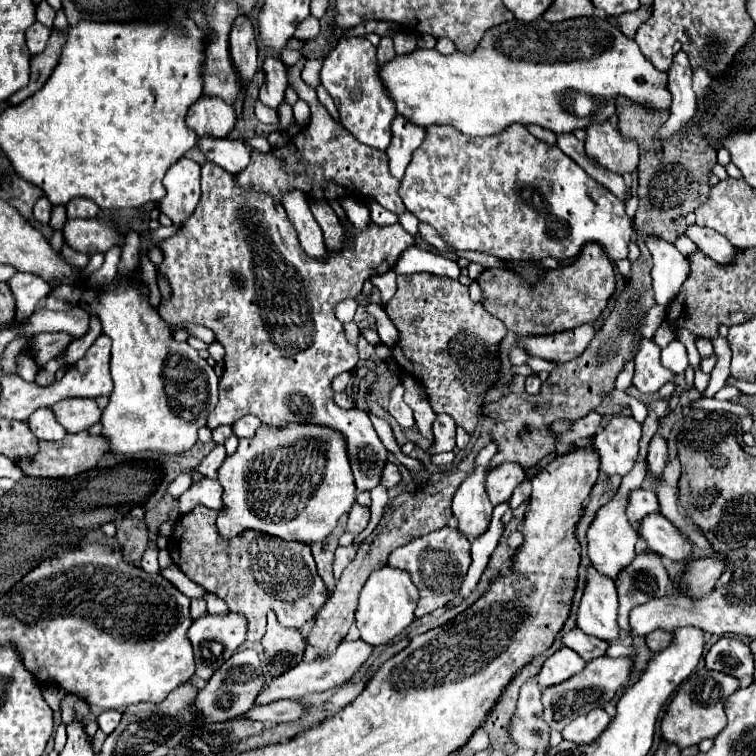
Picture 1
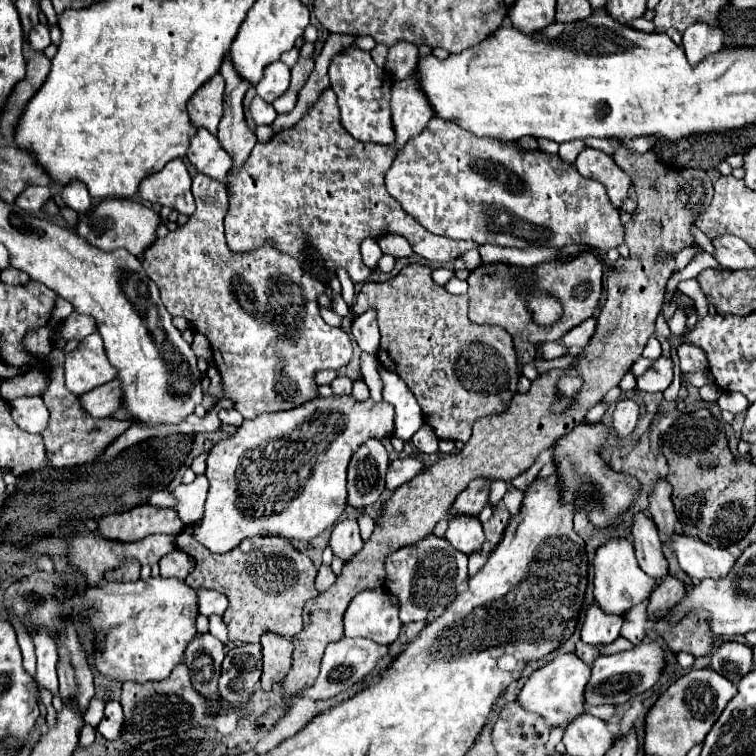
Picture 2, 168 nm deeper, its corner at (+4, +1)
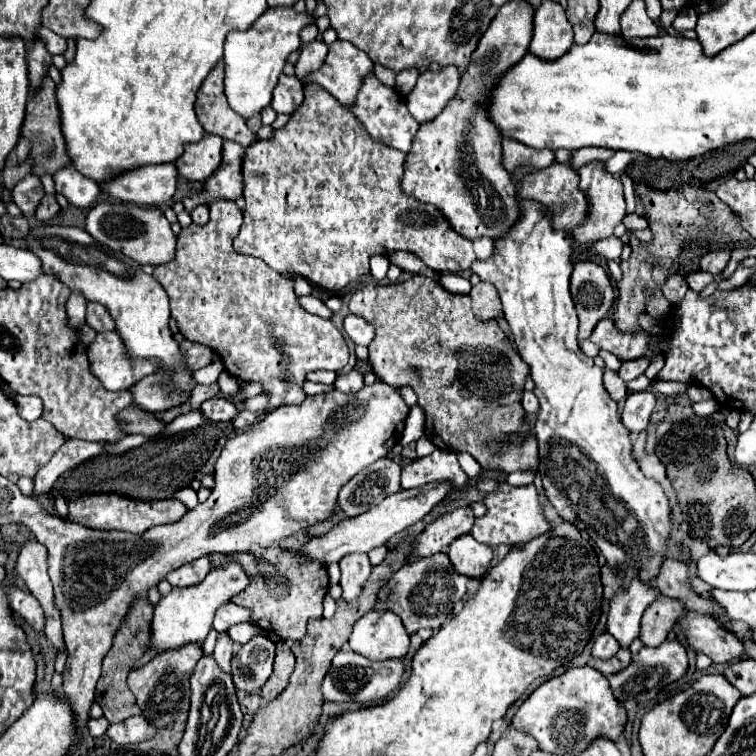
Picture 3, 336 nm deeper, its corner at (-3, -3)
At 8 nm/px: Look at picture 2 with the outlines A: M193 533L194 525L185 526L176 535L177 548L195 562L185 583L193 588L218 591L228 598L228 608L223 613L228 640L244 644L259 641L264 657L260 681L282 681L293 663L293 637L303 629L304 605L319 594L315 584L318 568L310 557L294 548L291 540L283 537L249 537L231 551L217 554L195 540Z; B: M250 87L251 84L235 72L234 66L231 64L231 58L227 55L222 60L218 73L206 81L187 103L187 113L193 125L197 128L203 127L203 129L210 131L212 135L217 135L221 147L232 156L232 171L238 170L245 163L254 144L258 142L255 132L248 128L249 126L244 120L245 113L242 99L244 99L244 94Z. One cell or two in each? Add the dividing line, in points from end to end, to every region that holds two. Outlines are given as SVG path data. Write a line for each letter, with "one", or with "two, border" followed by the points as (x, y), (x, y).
A: two, border (292, 638), (266, 629), (258, 640)
B: two, border (218, 72), (224, 82), (224, 90), (222, 96), (222, 116), (217, 124), (217, 134)

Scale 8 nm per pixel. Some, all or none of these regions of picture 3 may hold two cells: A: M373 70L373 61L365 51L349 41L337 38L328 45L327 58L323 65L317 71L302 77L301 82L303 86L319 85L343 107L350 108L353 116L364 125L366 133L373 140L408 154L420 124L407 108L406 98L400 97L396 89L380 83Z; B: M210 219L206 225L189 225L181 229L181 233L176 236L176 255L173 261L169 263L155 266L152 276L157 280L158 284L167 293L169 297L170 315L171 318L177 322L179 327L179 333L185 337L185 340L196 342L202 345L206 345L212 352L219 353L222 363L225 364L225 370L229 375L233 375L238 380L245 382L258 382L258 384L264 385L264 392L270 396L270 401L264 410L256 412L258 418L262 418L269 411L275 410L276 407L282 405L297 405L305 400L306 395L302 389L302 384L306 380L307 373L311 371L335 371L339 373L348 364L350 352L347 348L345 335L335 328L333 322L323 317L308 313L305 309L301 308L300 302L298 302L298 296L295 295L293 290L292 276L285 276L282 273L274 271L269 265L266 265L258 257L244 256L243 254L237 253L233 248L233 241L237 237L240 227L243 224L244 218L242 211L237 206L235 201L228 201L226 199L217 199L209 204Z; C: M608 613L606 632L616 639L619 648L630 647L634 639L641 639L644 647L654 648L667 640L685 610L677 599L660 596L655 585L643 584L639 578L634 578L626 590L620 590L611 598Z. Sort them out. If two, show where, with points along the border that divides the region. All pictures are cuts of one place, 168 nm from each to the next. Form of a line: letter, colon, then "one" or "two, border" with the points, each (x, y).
A: two, border (372, 73), (360, 84), (358, 93), (350, 108)
B: one
C: two, border (659, 595), (644, 610), (640, 621), (638, 638)

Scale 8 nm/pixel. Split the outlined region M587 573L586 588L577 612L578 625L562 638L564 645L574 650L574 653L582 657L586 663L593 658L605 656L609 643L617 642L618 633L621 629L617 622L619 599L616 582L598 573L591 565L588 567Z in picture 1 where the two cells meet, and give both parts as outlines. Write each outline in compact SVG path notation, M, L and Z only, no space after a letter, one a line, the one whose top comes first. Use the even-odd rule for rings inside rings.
M588 567L584 595L578 608L577 627L588 636L617 642L620 626L617 622L619 599L615 581Z
M578 627L568 631L562 638L562 642L568 648L574 650L574 653L582 657L586 663L593 660L593 658L605 656L609 648L608 641L590 637Z

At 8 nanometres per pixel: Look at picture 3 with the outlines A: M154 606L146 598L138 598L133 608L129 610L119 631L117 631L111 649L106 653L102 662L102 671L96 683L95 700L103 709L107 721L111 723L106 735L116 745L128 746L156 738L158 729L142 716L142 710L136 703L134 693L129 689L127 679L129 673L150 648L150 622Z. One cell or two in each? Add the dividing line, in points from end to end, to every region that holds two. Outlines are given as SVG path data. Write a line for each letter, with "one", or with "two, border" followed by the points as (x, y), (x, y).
A: two, border (141, 716), (129, 716), (120, 722), (111, 724)

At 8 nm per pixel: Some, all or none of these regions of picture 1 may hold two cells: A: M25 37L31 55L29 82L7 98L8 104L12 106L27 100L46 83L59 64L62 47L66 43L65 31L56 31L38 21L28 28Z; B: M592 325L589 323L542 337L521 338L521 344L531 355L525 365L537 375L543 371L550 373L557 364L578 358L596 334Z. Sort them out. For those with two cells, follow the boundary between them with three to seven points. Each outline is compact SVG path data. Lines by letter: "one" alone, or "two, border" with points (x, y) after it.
A: two, border (52, 28), (45, 48), (31, 55)
B: two, border (531, 356), (537, 355), (550, 359), (556, 365)

